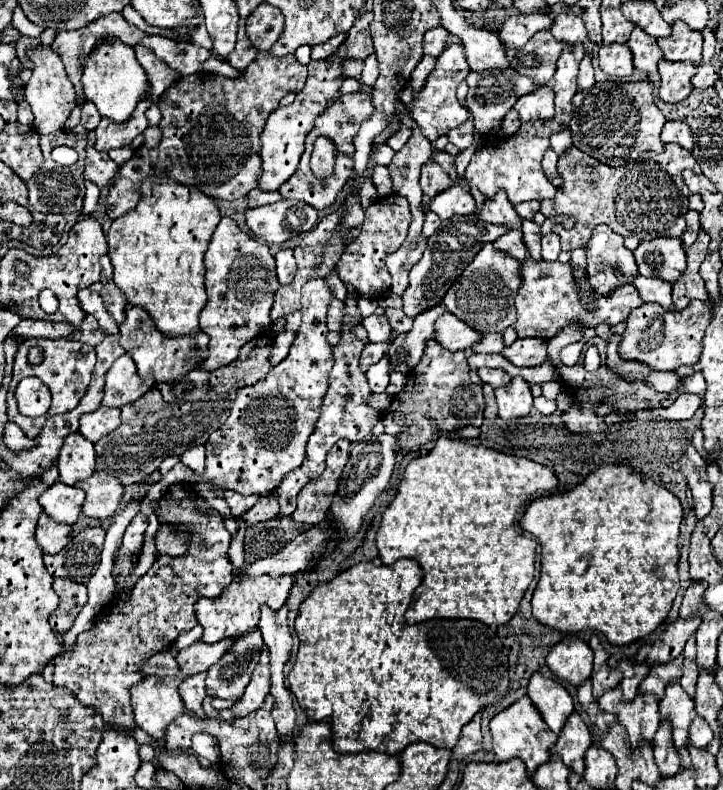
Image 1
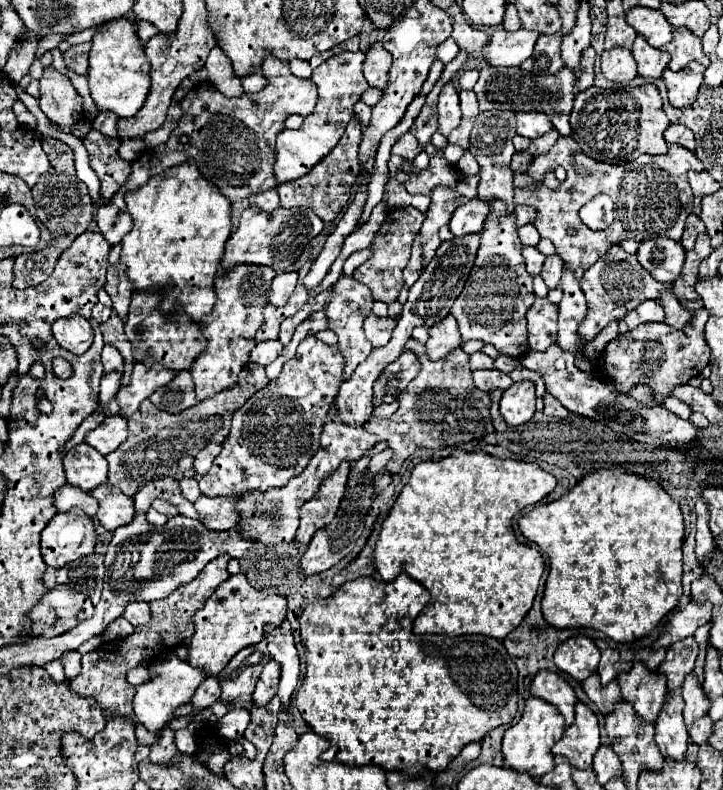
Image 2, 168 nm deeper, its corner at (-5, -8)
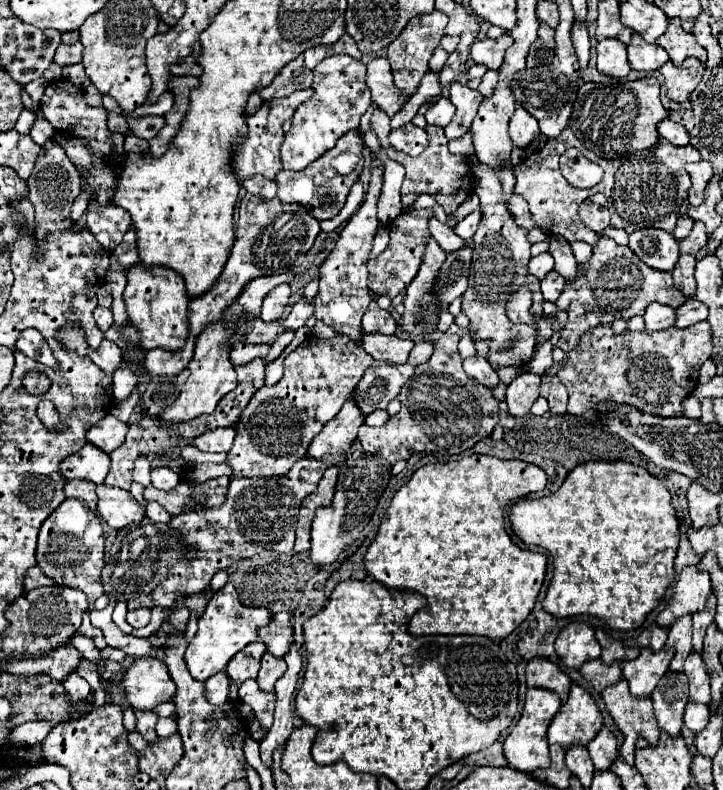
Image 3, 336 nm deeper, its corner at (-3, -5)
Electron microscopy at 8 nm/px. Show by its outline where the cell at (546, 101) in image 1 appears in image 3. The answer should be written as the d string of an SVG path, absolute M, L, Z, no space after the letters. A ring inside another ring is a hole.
M517 107L517 111L509 121L509 137L513 141L513 149L525 149L539 135L541 131L537 119L529 117L529 113L525 113L523 107Z

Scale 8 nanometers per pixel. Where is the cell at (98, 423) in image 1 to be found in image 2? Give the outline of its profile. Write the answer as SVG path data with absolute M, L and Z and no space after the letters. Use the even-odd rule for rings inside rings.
M105 416L105 420L91 432L87 432L85 442L97 448L103 456L113 452L127 438L127 420L123 416Z

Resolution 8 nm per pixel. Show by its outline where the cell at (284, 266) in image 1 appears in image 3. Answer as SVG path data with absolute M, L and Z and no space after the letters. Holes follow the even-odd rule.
M279 285L275 287L263 301L263 307L261 307L261 319L265 323L273 323L277 319L283 319L283 313L285 313L285 307L289 305L289 297L291 297L291 287L289 285Z

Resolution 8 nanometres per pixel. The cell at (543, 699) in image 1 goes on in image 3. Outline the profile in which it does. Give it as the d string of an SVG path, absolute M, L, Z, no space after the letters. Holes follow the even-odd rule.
M533 657L525 669L527 687L543 687L555 691L561 701L567 701L567 693L571 687L571 679L565 671L561 671L555 663L545 657Z

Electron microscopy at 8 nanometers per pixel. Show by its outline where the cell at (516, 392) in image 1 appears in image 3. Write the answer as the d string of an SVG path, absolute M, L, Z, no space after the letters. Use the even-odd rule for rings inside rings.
M523 373L507 387L507 405L513 417L525 417L531 405L539 397L541 377L535 373Z

